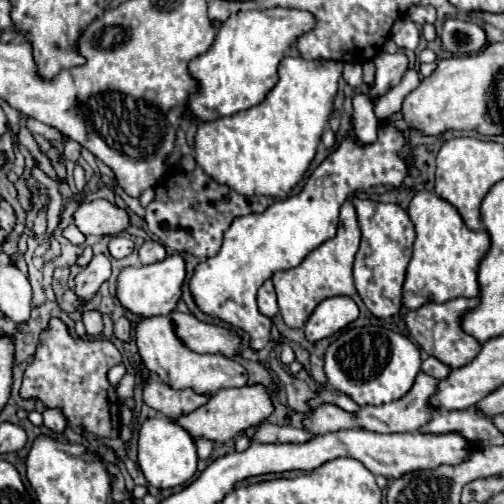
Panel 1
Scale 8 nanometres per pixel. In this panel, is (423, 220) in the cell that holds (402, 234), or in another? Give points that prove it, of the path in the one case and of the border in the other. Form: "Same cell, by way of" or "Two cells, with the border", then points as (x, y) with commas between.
Two cells, with the border (403, 305), (402, 290), (405, 282), (408, 264), (412, 259), (413, 245), (415, 242), (415, 228), (405, 208)

